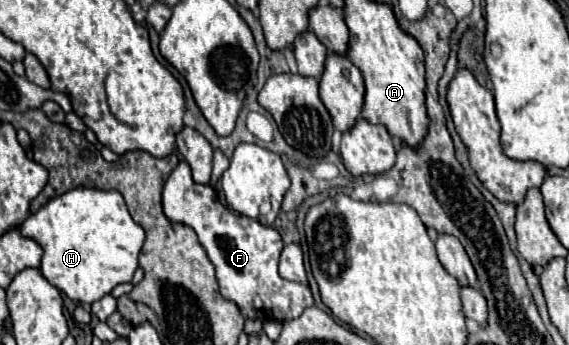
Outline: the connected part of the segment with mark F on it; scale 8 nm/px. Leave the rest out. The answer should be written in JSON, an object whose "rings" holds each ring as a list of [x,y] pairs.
{"rings":[[[179,162],[163,186],[163,212],[171,222],[187,224],[195,230],[217,270],[221,296],[235,302],[245,318],[285,322],[301,316],[305,306],[313,306],[313,294],[307,284],[283,280],[279,276],[277,264],[283,248],[281,234],[271,226],[263,226],[223,206],[215,188],[193,180],[187,162]]]}

